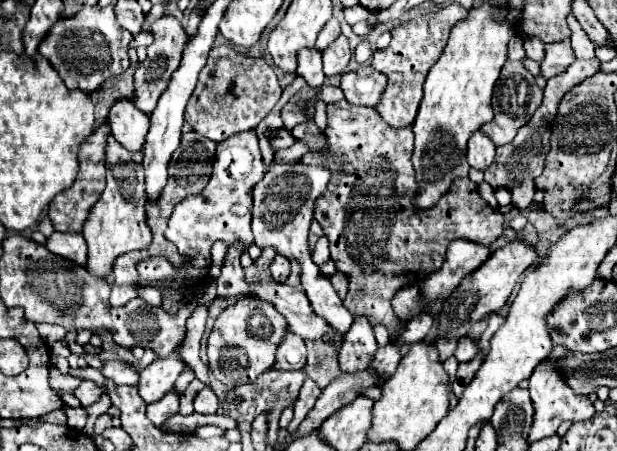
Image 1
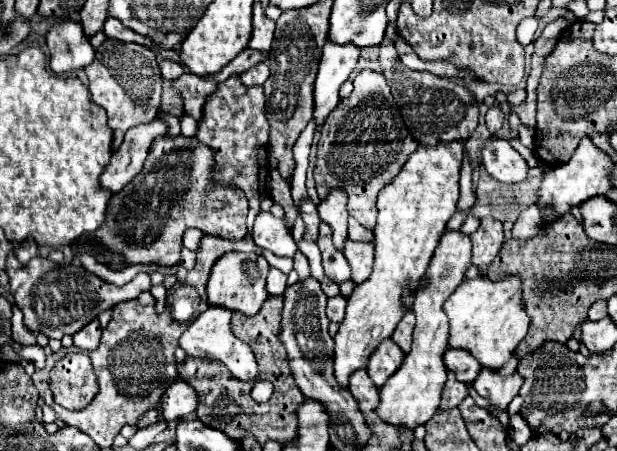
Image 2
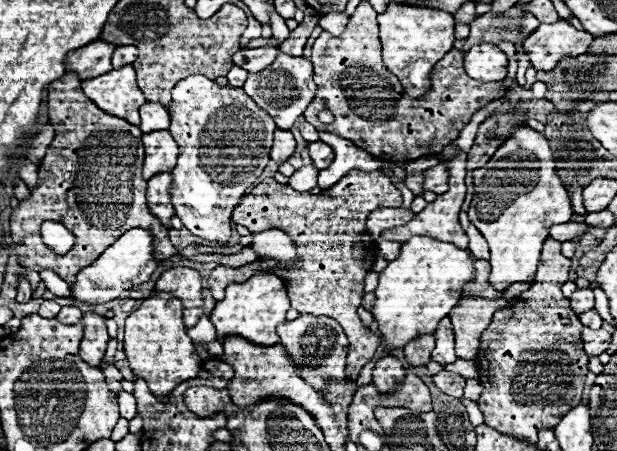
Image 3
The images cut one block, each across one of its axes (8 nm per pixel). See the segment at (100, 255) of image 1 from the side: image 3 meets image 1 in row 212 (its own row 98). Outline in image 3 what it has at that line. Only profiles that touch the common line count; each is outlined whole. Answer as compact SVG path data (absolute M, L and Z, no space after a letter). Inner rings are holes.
M132 66L110 70L102 76L82 82L84 94L104 112L124 118L126 122L140 124L140 104L146 104L140 88L136 86L136 74Z

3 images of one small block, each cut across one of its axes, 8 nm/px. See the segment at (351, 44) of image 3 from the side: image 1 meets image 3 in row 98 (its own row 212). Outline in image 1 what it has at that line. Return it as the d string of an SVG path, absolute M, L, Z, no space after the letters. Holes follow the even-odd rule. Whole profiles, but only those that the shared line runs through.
M346 100L328 104L326 116L328 152L306 152L300 158L308 166L328 166L332 170L328 190L316 200L314 218L330 240L330 258L338 272L348 276L344 306L352 314L368 318L372 326L386 326L392 336L392 330L404 332L400 318L392 312L394 294L436 272L444 262L448 244L456 238L492 246L502 234L504 216L482 200L470 178L452 182L448 194L436 206L416 210L412 204L418 190L410 160L414 148L412 128L392 128L376 110L352 106ZM340 164L352 164L356 172L346 176L340 172Z

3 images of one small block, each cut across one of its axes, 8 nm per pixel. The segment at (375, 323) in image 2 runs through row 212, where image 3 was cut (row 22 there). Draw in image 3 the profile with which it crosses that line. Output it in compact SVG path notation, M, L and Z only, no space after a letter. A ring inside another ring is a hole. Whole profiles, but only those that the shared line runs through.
M390 4L386 12L378 14L382 62L396 74L406 94L420 98L430 88L430 72L434 64L452 50L454 44L454 18L436 8L412 8L406 4Z

